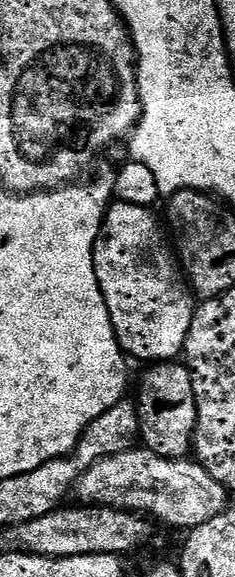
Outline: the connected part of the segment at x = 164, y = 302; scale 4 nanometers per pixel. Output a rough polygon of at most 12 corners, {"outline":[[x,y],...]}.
{"outline":[[118,201],[95,272],[124,356],[184,354],[196,296],[156,212]]}

